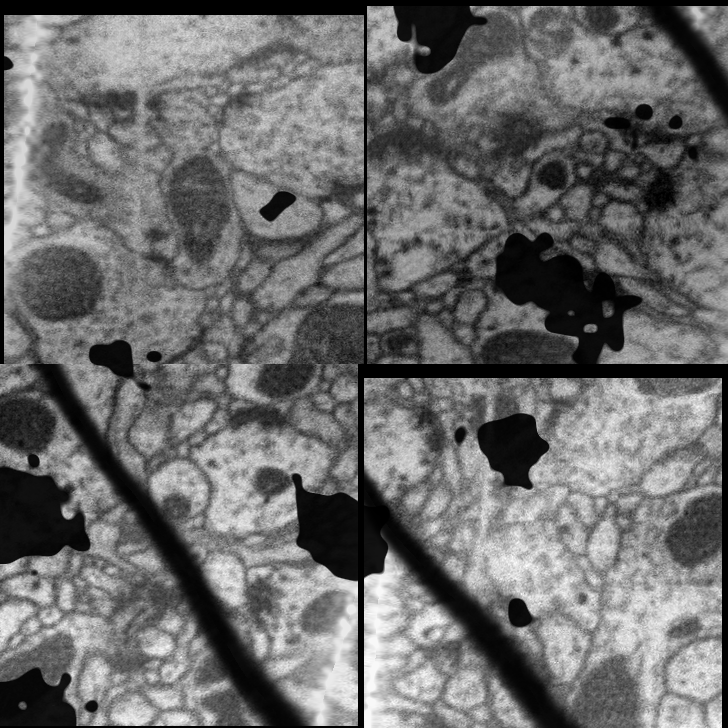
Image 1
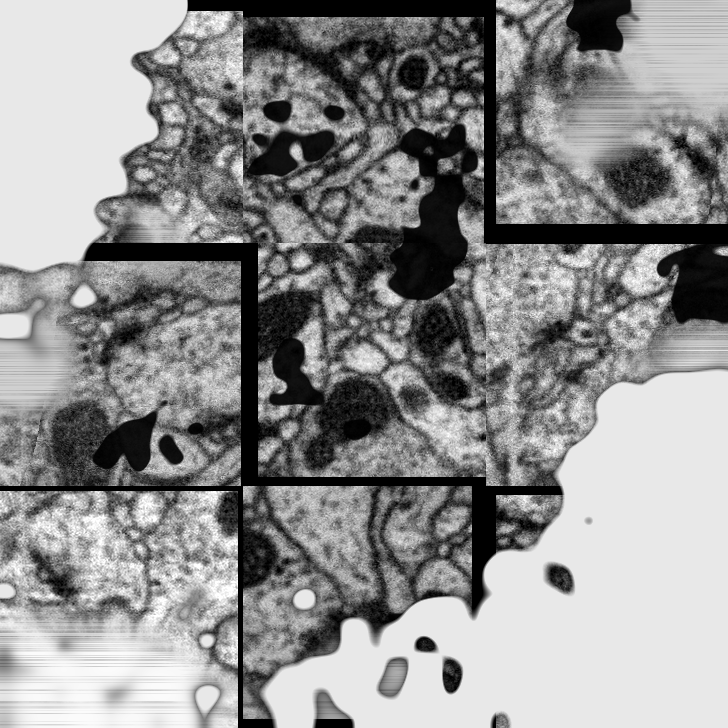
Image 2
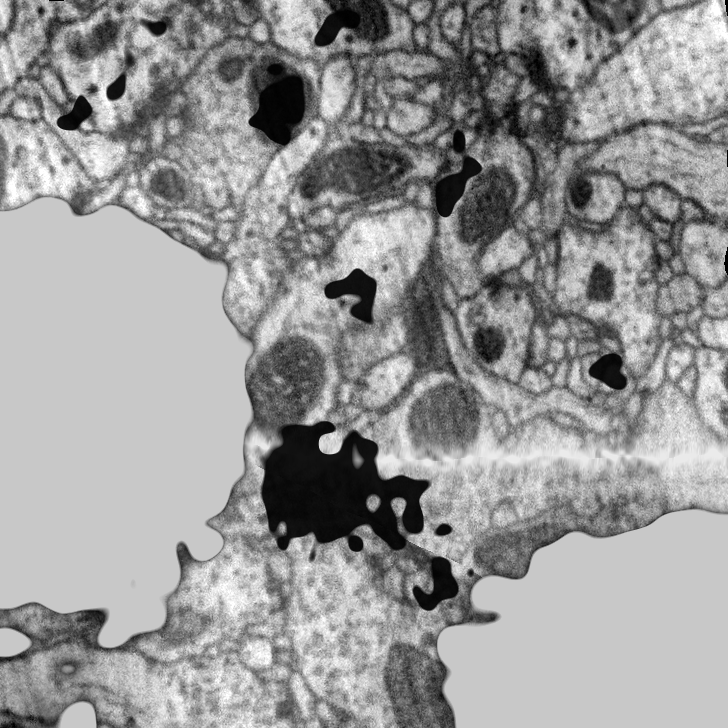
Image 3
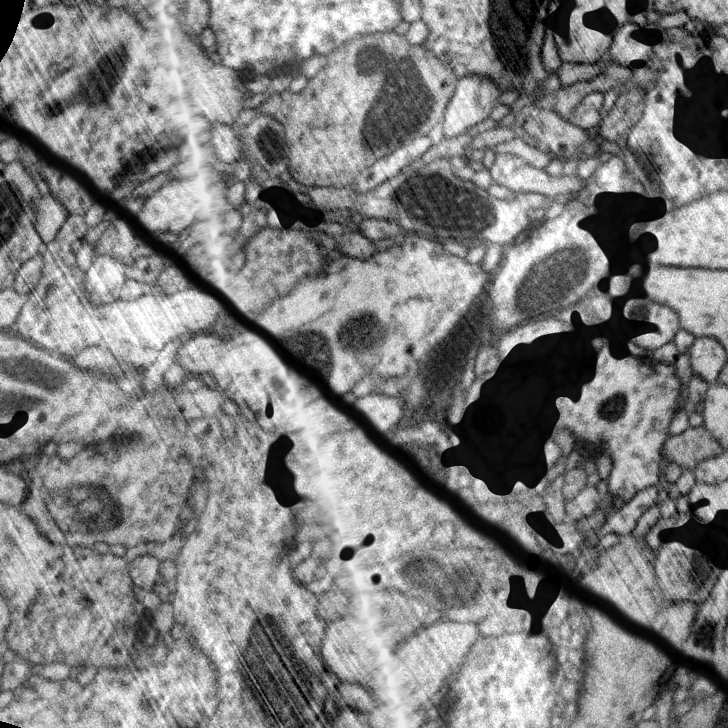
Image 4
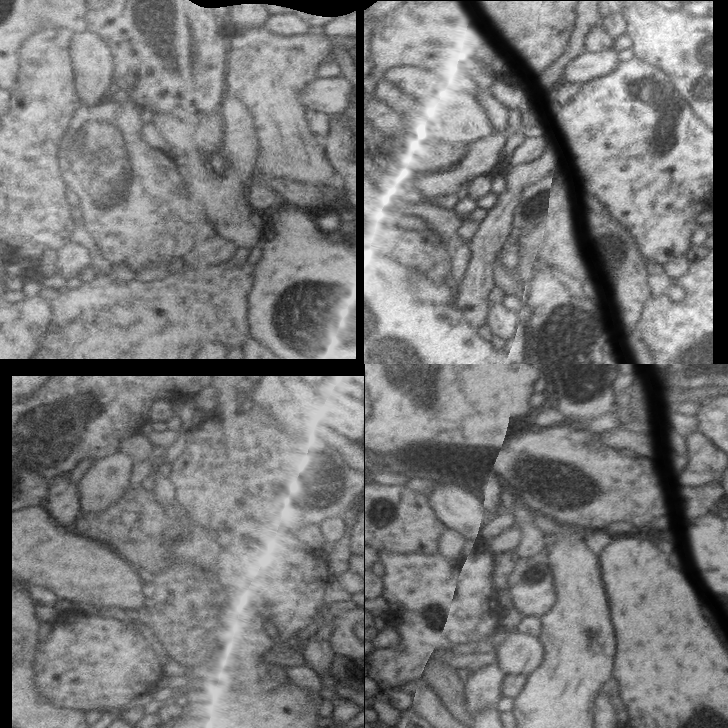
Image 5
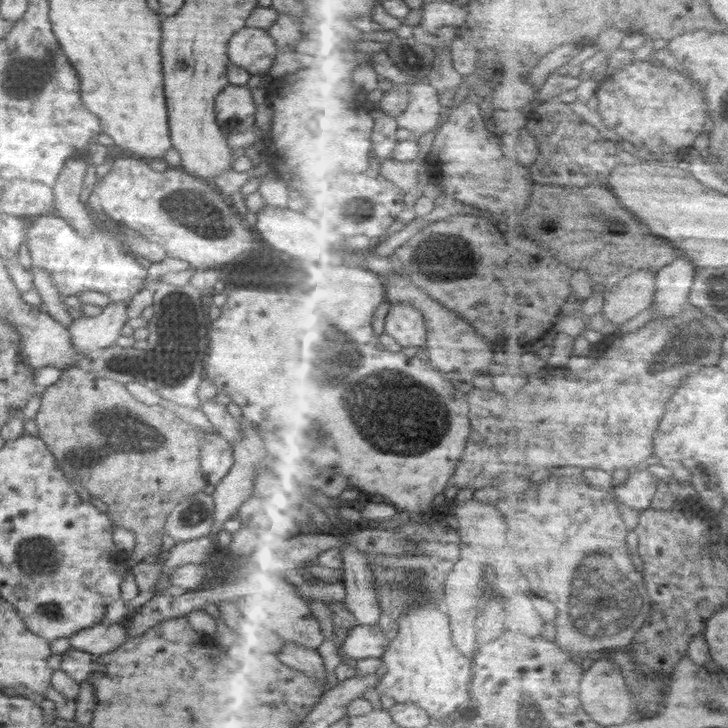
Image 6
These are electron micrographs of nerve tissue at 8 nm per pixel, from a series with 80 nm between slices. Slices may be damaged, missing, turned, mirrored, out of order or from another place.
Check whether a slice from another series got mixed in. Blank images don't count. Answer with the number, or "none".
none

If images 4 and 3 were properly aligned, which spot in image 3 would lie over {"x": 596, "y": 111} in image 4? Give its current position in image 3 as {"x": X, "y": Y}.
{"x": 460, "y": 30}

